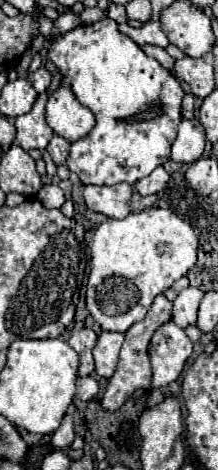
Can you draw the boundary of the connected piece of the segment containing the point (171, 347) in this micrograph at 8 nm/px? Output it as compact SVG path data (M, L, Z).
M173 320L159 326L149 344L149 358L153 366L153 388L161 388L179 378L187 358L193 352L193 342L185 330Z

